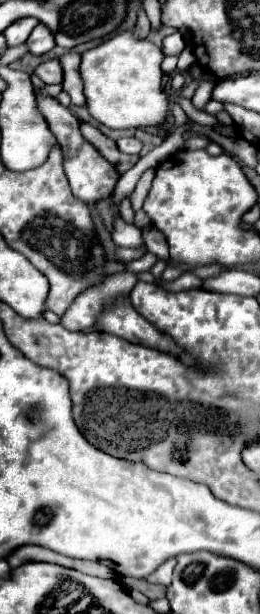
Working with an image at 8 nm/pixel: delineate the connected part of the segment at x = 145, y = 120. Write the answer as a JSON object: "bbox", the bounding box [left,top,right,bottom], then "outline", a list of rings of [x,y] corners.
{"bbox":[81,30,169,128],"outline":[[[125,30],[101,46],[81,54],[81,78],[85,82],[87,110],[107,128],[155,128],[167,118],[169,98],[163,90],[163,52],[149,40],[137,40],[133,30]]]}

